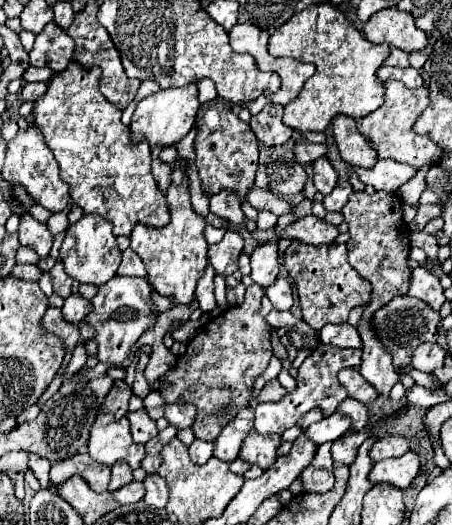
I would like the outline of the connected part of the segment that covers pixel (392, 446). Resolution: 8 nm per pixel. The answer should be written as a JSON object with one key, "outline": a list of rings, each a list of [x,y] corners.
{"outline":[[[383,437],[383,439],[375,441],[369,455],[377,463],[377,461],[383,461],[389,457],[401,457],[407,451],[409,451],[409,443],[403,437]]]}

